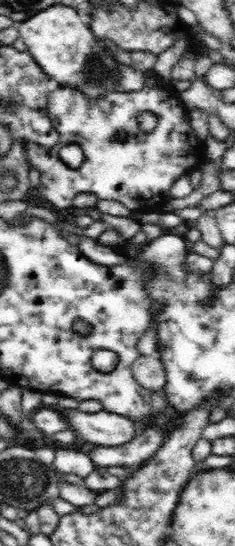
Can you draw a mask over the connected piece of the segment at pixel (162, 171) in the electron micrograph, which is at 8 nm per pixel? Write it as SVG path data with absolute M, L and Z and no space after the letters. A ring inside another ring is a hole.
M154 75L154 78L159 82L158 86L154 86L149 88L145 84L142 84L140 88L137 88L134 91L122 92L122 91L98 91L95 94L92 94L86 86L82 83L75 83L75 80L65 80L64 83L57 83L56 87L52 89L52 91L48 92L48 103L47 109L49 110L49 114L51 116L51 120L53 126L58 130L59 133L59 143L50 151L50 153L44 153L44 150L38 146L38 144L32 143L31 141L27 141L26 139L22 139L20 141L20 146L24 148L24 152L26 152L26 157L30 162L31 167L34 169L38 169L40 171L40 183L38 185L39 192L44 196L50 203L56 206L59 209L68 209L68 207L73 207L73 200L79 193L91 192L95 193L100 200L115 200L120 203L124 203L128 209L132 211L141 212L144 209L147 209L153 205L162 205L162 203L167 203L170 199L170 190L172 184L178 179L182 178L186 175L189 175L194 169L199 169L204 163L209 161L210 157L207 154L207 145L206 142L202 141L200 137L196 136L192 125L190 124L189 111L187 109L186 104L182 100L182 96L178 93L173 86L173 81L163 82ZM144 111L148 111L148 113L154 113L156 115L156 127L152 129L152 131L142 131L142 127L140 127L140 121L138 121L138 117L144 113ZM70 143L75 143L79 145L84 154L84 160L80 167L72 168L66 165L66 163L62 162L60 157L57 155L57 151L61 146L68 145Z

